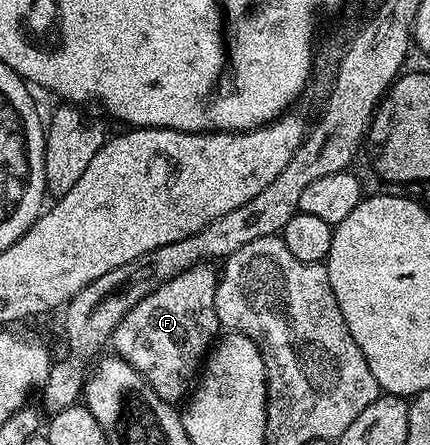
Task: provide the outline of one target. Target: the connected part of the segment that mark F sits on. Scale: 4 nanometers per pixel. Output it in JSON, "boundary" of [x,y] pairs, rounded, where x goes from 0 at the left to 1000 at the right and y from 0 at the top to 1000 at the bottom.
{"boundary":[[[491,596],[447,598],[405,620],[405,629],[379,634],[358,658],[293,701],[256,762],[258,784],[270,784],[263,787],[267,802],[293,809],[377,899],[402,908],[440,883],[505,757],[502,742],[514,739],[502,708],[507,616],[484,598]]]}

